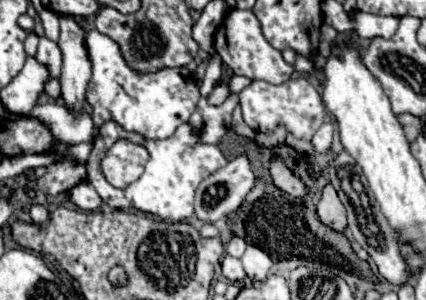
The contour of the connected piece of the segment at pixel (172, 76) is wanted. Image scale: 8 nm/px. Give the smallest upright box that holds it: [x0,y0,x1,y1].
[87,29,199,139]

